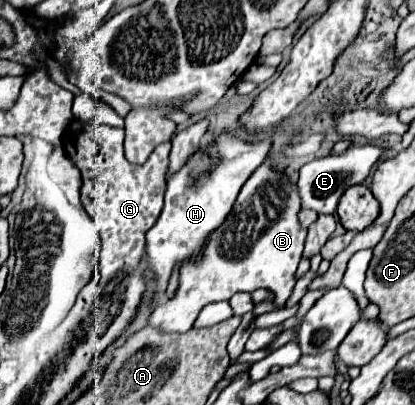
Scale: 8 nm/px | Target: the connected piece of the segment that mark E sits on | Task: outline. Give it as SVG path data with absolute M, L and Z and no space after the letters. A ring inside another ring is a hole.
M367 143L367 145L351 145L347 151L339 155L327 155L303 165L297 181L301 205L317 213L335 213L337 203L345 193L345 189L353 185L363 185L365 179L371 175L373 167L383 159L385 159L385 147L379 143Z

